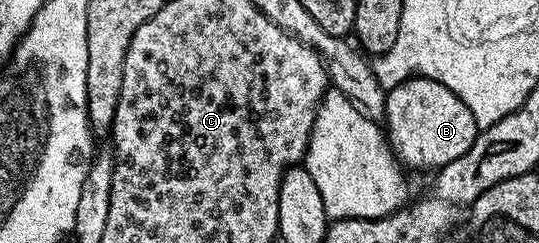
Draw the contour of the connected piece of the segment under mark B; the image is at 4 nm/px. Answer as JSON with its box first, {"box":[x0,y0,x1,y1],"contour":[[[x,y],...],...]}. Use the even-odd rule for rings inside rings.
{"box":[383,75,479,170],"contour":[[[418,75],[410,76],[399,86],[386,91],[383,124],[394,156],[406,169],[439,170],[447,166],[447,162],[455,162],[459,154],[467,154],[479,131],[471,110],[463,106],[454,92],[439,82]]]}

